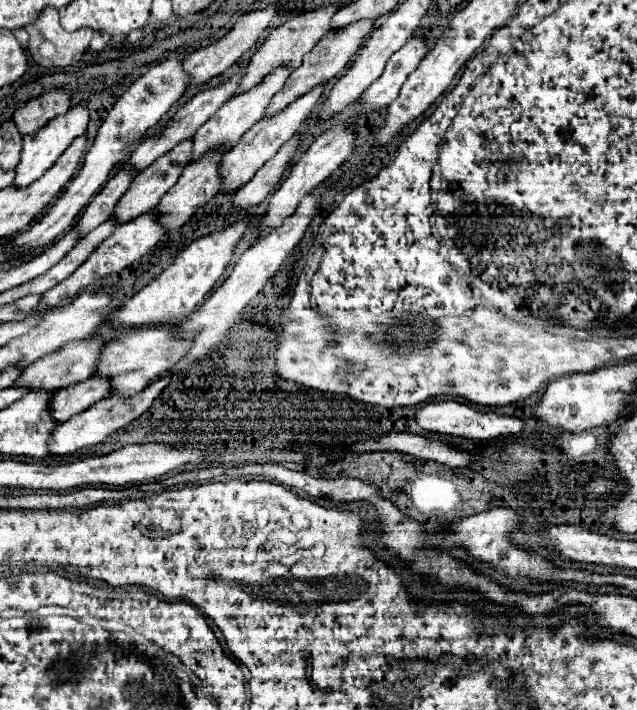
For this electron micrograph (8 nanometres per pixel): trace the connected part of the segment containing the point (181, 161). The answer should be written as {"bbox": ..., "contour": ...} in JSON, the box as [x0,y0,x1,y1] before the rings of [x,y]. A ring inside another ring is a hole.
{"bbox":[114,140,194,222],"contour":[[[194,140],[178,144],[178,148],[166,152],[162,160],[156,160],[154,164],[150,164],[150,168],[146,168],[146,172],[140,172],[134,178],[134,184],[114,208],[114,216],[120,222],[128,222],[142,212],[152,210],[158,200],[178,182],[186,160],[190,160],[190,144],[194,144]]]}

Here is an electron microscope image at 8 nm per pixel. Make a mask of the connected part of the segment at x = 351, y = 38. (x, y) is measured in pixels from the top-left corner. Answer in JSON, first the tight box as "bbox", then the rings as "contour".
{"bbox":[266,20,374,116],"contour":[[[360,20],[358,24],[350,24],[350,28],[344,28],[342,32],[328,32],[302,60],[302,66],[298,66],[286,80],[284,88],[272,98],[266,114],[272,116],[278,110],[282,110],[284,106],[288,106],[292,100],[296,100],[298,96],[306,94],[310,88],[314,88],[320,82],[326,82],[330,78],[336,78],[344,72],[344,68],[350,64],[352,56],[356,56],[356,52],[362,48],[366,36],[374,30],[374,20]]]}

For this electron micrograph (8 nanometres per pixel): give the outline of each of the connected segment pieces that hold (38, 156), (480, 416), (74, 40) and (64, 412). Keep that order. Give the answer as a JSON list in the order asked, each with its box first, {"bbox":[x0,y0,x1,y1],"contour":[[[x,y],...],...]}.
[{"bbox":[14,102,90,186],"contour":[[[80,102],[80,104],[74,104],[66,114],[62,116],[56,116],[54,120],[50,120],[50,124],[46,124],[46,128],[30,134],[30,136],[24,136],[24,150],[22,150],[22,158],[16,166],[16,180],[14,184],[16,186],[28,186],[32,184],[34,180],[38,180],[48,168],[54,166],[54,162],[58,160],[58,156],[68,148],[68,144],[86,132],[86,126],[90,122],[90,110],[88,110],[88,104],[86,102]]]},{"bbox":[416,400,526,440],"contour":[[[444,400],[444,402],[428,402],[416,410],[416,422],[434,434],[452,434],[452,436],[462,436],[462,438],[472,438],[472,440],[490,440],[498,436],[516,436],[524,430],[526,422],[518,416],[506,416],[506,414],[496,414],[496,412],[478,412],[470,404],[460,404],[454,400]]]},{"bbox":[26,8,92,68],"contour":[[[46,8],[34,24],[26,26],[32,40],[28,40],[28,54],[36,63],[46,68],[61,68],[74,64],[82,52],[88,48],[92,34],[90,28],[76,32],[66,32],[60,26],[60,16],[56,8]]]},{"bbox":[50,376,110,424],"contour":[[[90,376],[82,380],[82,384],[74,384],[70,388],[62,388],[50,400],[52,418],[60,424],[72,418],[74,414],[90,408],[94,402],[106,398],[110,394],[110,380],[104,376]]]}]

